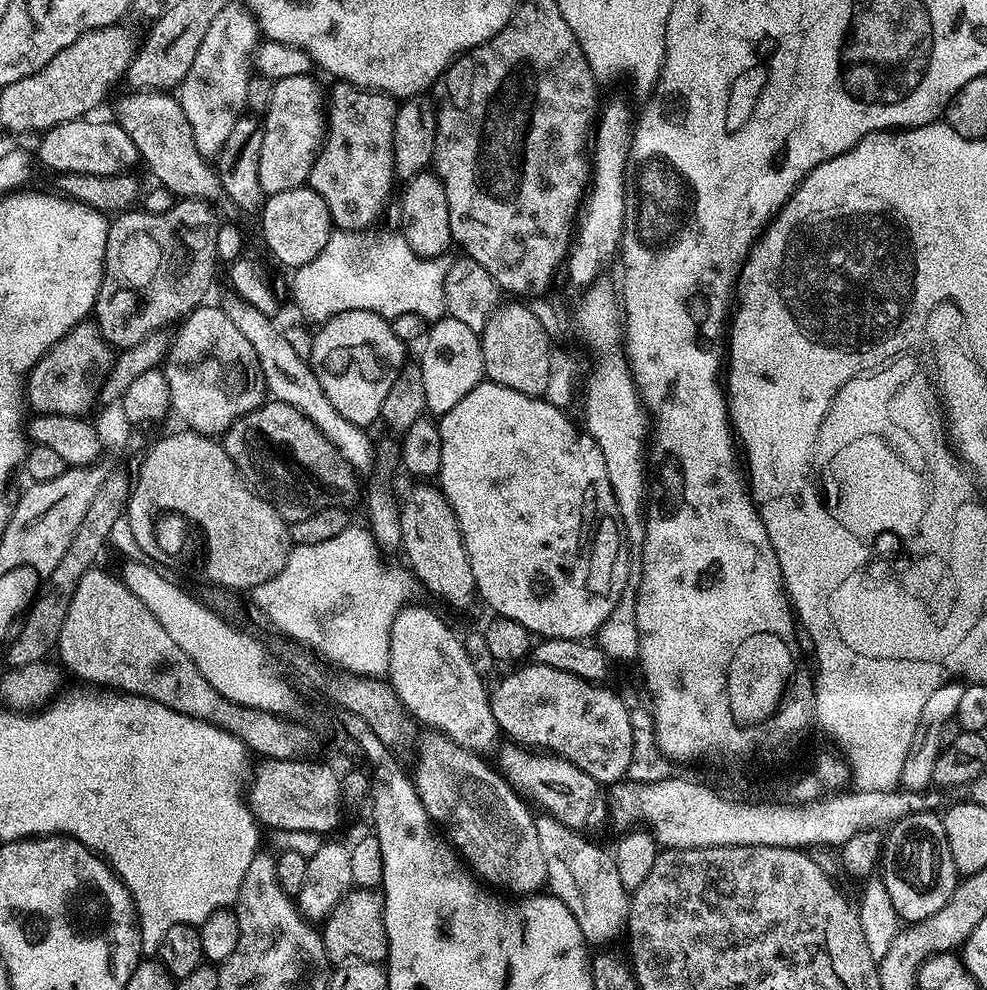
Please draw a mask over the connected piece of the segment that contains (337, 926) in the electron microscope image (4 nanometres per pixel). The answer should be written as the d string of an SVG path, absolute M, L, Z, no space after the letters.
M357 887L348 891L334 906L322 924L322 935L329 961L355 962L365 960L380 964L388 959L388 939L384 925L384 893L380 890Z

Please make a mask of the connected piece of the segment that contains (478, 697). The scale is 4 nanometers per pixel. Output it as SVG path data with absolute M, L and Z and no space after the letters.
M428 608L401 609L392 623L392 634L388 643L388 658L386 661L386 676L390 681L396 696L404 703L405 709L417 721L425 720L428 724L437 724L441 733L457 744L473 750L484 750L492 744L492 739L498 736L496 719L492 713L492 701L489 689L484 689L485 677L480 675L472 665L459 635L448 629L448 624L436 612Z

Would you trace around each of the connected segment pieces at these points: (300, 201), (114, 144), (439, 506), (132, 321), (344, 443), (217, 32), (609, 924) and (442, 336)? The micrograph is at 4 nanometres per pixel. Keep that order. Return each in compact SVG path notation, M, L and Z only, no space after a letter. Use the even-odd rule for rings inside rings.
M310 187L295 188L286 190L282 194L274 194L264 201L262 211L259 213L260 228L264 231L264 244L272 251L272 256L280 264L285 264L288 270L295 270L302 267L310 258L318 258L322 246L332 237L334 225L332 216L328 212L326 202L322 202L319 194Z
M81 118L70 122L62 122L58 126L47 129L39 137L39 140L41 139L40 158L38 154L39 163L41 160L46 167L53 168L56 174L81 172L91 176L122 176L131 173L133 171L132 167L141 163L141 158L140 151L136 149L134 142L130 142L130 134L126 134L126 130L122 130L120 125L115 122L99 124L98 121L92 119L96 118Z
M439 487L416 488L408 496L408 501L403 501L400 509L401 518L401 542L402 553L408 561L407 567L410 569L413 577L420 580L438 596L450 600L454 604L464 603L471 595L476 592L476 583L474 574L470 570L470 558L464 549L464 539L460 533L460 527L456 521L454 510L449 506L448 500Z
M185 197L175 201L170 210L160 215L132 208L117 213L109 221L103 280L94 319L103 337L113 347L123 350L136 345L146 334L163 329L164 324L176 318L181 319L205 301L218 265L216 248L220 220L212 207L209 201Z
M229 295L222 301L224 313L226 318L230 318L230 322L234 322L234 326L238 326L238 330L242 330L242 335L250 341L250 346L254 346L254 354L258 354L262 366L267 395L272 400L294 406L302 414L306 414L326 434L337 450L348 459L353 469L371 469L374 463L374 440L367 436L368 432L363 427L355 425L354 422L347 421L330 404L329 398L326 398L318 378L312 371L312 365L309 361L298 357L297 351L290 346L283 331L279 327L276 329L277 321L273 317L262 314L262 310L252 306L240 295Z
M224 8L222 14L210 22L210 30L206 30L206 38L202 38L202 46L198 46L190 70L186 70L186 78L178 85L178 99L194 134L195 148L205 160L219 157L222 146L230 138L238 117L245 109L250 59L262 36L256 20L247 11L237 8Z
M540 814L535 817L538 830L538 846L544 855L544 865L548 875L546 884L551 895L557 896L574 914L574 922L578 922L578 930L582 930L585 941L589 945L608 946L611 940L625 935L628 926L628 902L630 894L622 886L622 877L618 875L618 866L614 862L612 852L609 849L599 848L587 840L587 835L581 834L575 828L567 828L562 822L558 822L552 816Z
M445 315L427 329L423 344L418 363L422 370L422 382L426 386L427 411L443 414L458 406L458 402L462 402L462 398L466 398L466 394L470 394L470 390L485 379L480 337L470 330L470 326L458 322L458 318Z

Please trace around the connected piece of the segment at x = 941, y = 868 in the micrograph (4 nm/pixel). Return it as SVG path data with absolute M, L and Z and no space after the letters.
M925 810L912 812L903 816L887 829L882 840L882 875L886 882L886 890L890 894L890 902L894 902L894 910L901 921L915 922L930 918L930 914L938 914L946 902L950 902L950 894L954 894L958 883L958 873L954 866L954 858L950 854L950 846L946 838L944 821L935 811Z

